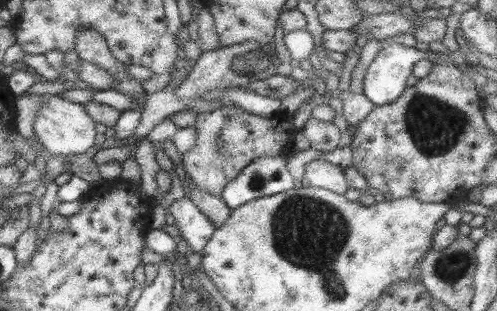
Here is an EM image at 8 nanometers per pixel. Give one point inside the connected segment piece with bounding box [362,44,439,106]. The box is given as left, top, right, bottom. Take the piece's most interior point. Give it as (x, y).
(384, 79)

